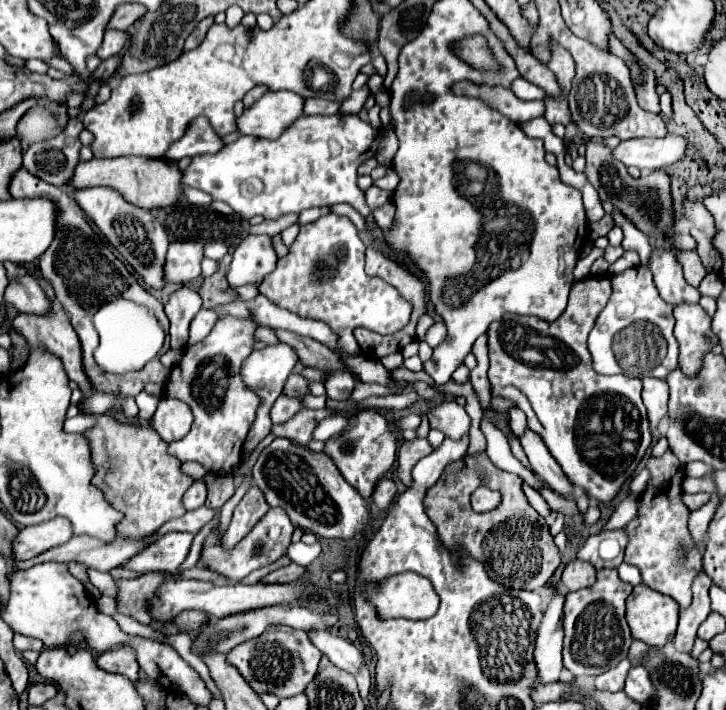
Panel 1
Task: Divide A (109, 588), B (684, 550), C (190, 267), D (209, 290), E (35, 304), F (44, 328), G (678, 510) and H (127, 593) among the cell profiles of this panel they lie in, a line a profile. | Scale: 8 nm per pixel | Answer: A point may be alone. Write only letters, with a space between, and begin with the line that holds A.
A
B G
C
D
E
F
H

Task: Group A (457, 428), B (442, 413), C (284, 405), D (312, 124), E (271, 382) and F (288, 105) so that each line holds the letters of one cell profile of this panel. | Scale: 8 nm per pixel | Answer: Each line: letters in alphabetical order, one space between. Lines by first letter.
A B
C
D
E
F

